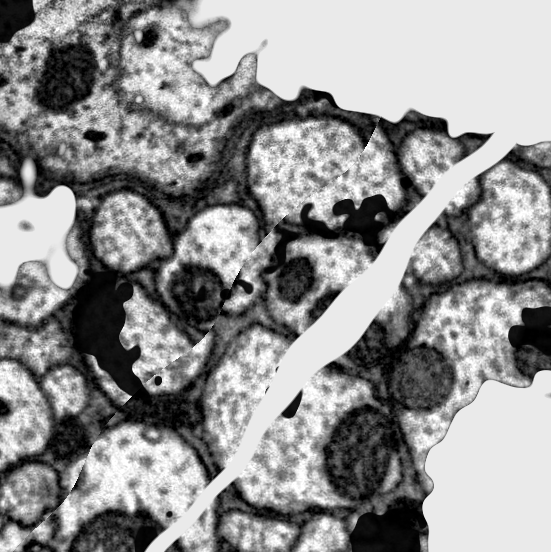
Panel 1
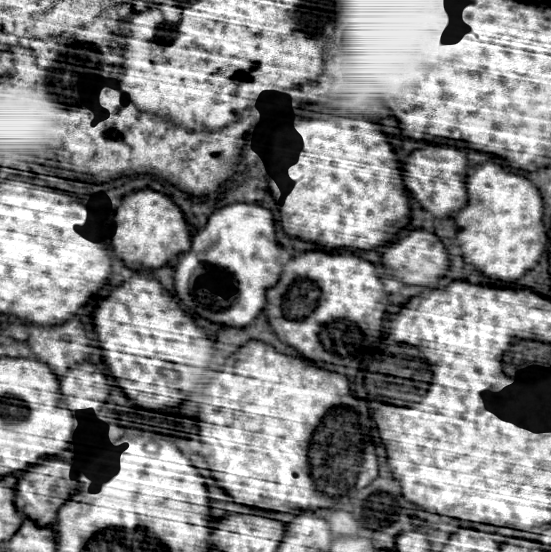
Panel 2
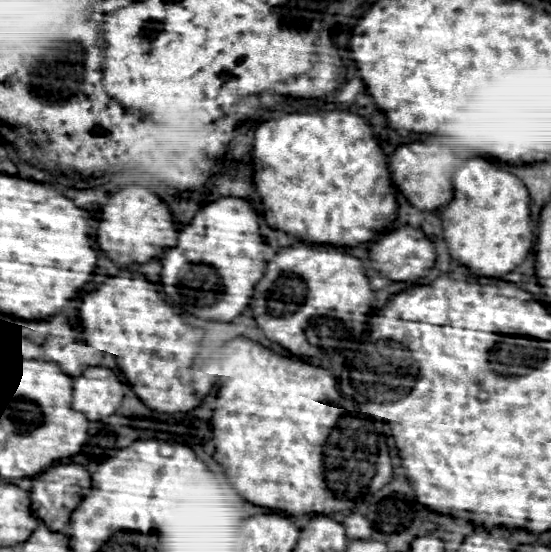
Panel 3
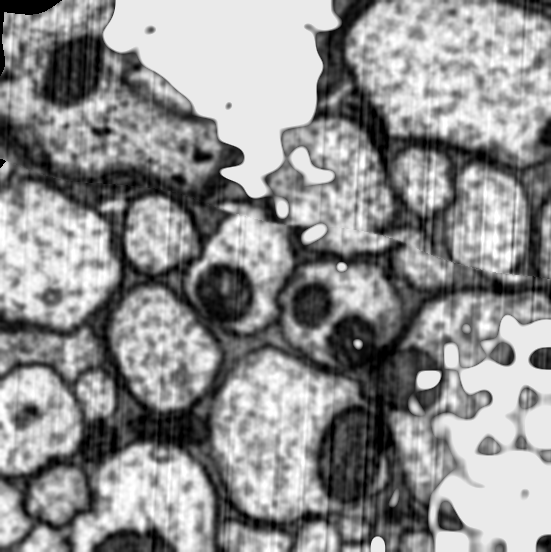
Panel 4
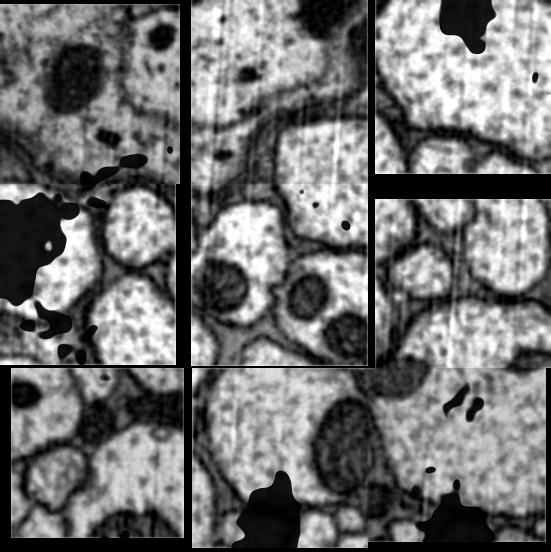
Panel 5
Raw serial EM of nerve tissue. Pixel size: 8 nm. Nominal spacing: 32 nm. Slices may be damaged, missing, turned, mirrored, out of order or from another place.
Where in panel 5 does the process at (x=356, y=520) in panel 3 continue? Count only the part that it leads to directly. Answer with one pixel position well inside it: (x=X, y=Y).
(x=350, y=519)

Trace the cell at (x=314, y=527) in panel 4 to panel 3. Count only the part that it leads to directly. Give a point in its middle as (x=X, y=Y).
(x=322, y=545)

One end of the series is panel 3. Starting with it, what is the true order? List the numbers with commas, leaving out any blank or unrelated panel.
3, 2, 5, 1, 4

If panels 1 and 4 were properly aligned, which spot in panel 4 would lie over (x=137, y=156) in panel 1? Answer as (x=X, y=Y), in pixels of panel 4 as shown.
(x=145, y=152)

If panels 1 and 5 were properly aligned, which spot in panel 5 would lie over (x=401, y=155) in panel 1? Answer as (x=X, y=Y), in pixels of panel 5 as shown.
(x=411, y=163)

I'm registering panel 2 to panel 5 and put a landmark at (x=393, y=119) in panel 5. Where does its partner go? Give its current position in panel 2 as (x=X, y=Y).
(x=386, y=130)

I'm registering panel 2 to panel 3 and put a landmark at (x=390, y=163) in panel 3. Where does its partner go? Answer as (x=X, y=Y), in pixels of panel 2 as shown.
(x=404, y=167)

